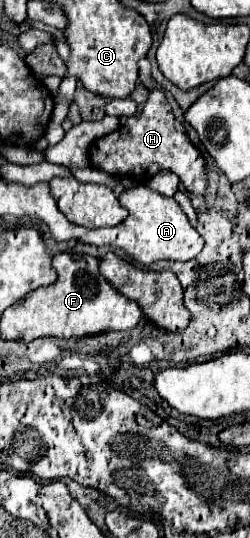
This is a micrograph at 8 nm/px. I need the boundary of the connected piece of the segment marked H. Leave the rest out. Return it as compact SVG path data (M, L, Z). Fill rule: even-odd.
M152 90L148 102L138 116L130 116L124 126L96 140L90 146L90 164L112 176L132 176L134 180L148 180L160 170L174 172L190 194L204 196L208 188L206 160L184 132L174 128L174 114L160 90Z

